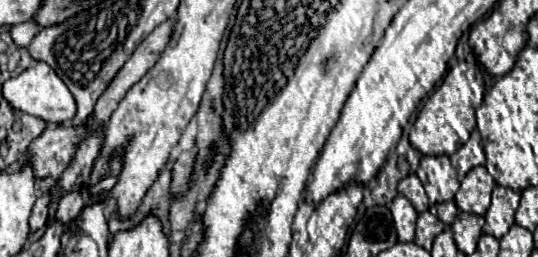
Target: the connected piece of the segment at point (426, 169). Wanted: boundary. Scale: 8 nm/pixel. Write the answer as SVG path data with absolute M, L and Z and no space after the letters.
M446 155L422 157L416 175L420 177L420 181L426 189L430 203L452 201L460 187L456 169L452 167L452 163Z

